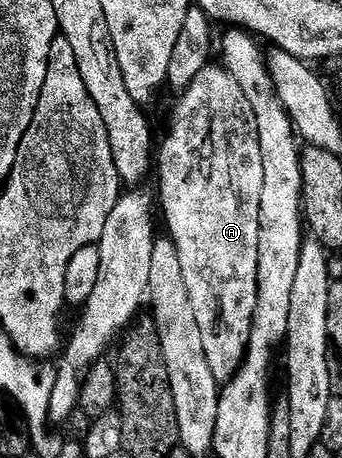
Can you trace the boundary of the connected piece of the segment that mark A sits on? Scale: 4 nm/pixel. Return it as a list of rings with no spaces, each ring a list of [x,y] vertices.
[[[216,63],[198,71],[198,79],[179,97],[180,102],[172,109],[168,134],[158,145],[158,205],[164,208],[167,236],[171,237],[174,247],[178,247],[182,259],[182,275],[202,330],[206,361],[210,363],[210,371],[214,371],[216,382],[227,383],[244,363],[258,303],[258,215],[264,178],[258,123],[250,99],[246,99],[246,91],[238,87],[238,79]]]

